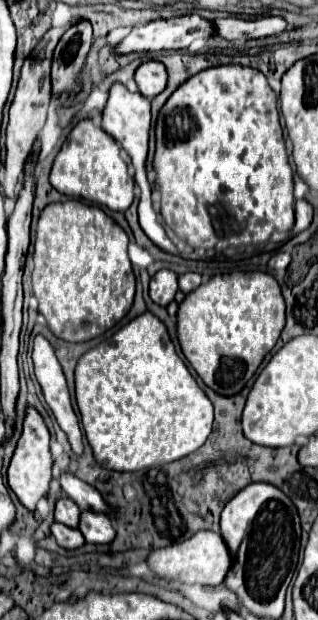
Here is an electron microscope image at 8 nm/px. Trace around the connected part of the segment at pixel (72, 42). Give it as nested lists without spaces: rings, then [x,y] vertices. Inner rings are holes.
[[[79,18],[59,40],[55,54],[53,54],[53,68],[51,68],[51,82],[53,92],[63,94],[79,92],[77,74],[85,64],[85,56],[91,48],[91,24],[85,18]]]

